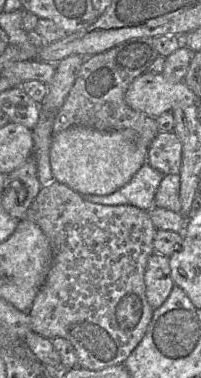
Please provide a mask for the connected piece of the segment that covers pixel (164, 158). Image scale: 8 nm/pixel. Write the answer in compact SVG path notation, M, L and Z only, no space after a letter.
M174 131L159 132L148 150L147 162L163 174L179 174L182 142Z

